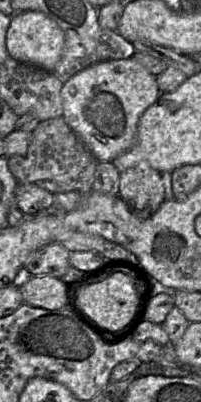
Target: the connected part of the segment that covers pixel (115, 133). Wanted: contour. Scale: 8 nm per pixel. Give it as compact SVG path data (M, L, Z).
M134 59L106 60L64 82L63 117L99 162L113 162L133 146L141 116L160 94L156 76Z

